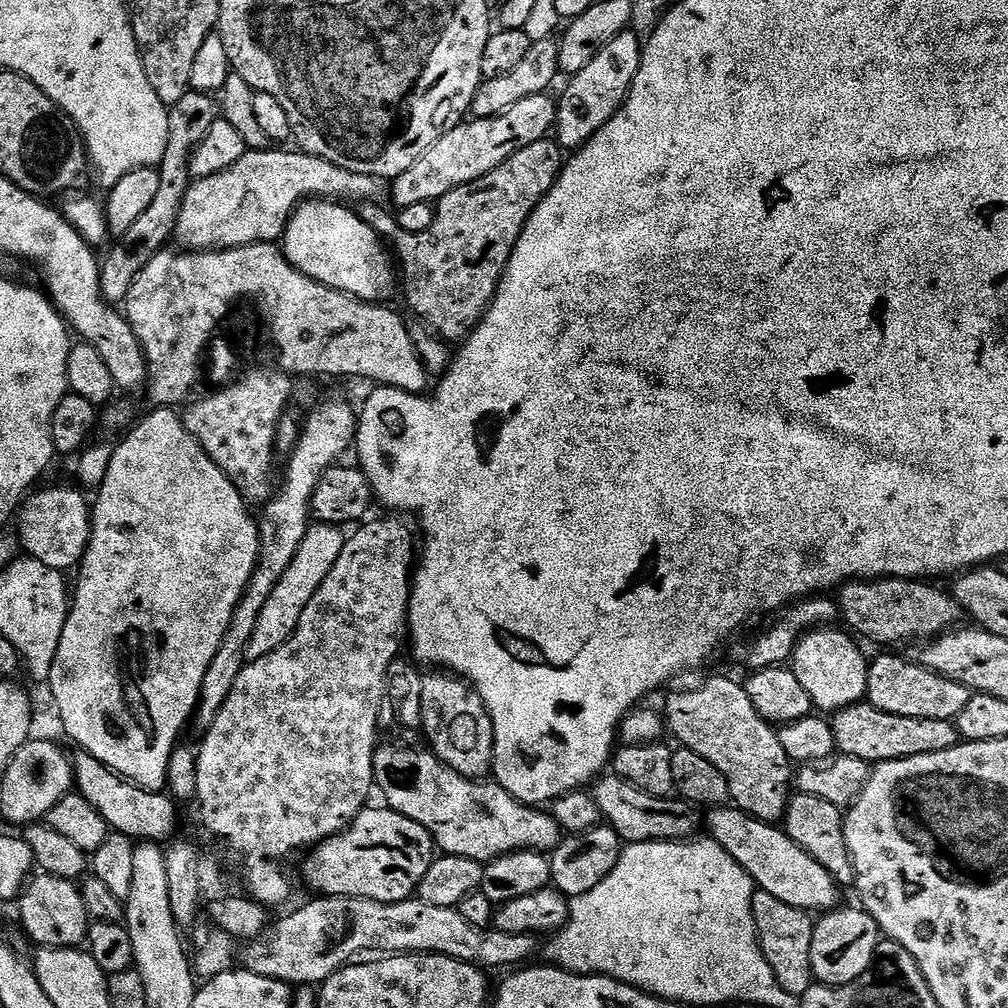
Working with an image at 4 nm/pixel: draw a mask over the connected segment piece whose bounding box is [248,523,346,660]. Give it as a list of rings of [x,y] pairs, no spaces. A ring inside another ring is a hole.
[[[313,523],[309,527],[306,538],[302,538],[302,546],[298,546],[298,554],[294,562],[290,562],[286,574],[282,574],[278,586],[274,586],[274,594],[266,598],[266,606],[262,606],[262,614],[258,614],[258,626],[254,626],[254,638],[250,638],[248,647],[249,660],[257,660],[278,650],[278,646],[282,646],[292,637],[302,618],[302,610],[306,610],[306,602],[314,598],[326,574],[330,574],[334,562],[338,562],[338,554],[342,554],[345,539],[345,529],[335,524]]]

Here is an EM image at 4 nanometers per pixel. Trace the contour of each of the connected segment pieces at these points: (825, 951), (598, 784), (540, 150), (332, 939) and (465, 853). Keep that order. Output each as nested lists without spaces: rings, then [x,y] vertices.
[[[837,907],[828,910],[815,921],[810,942],[810,962],[813,977],[821,984],[832,984],[837,988],[858,979],[871,966],[880,947],[882,933],[876,919],[863,907]]]
[[[615,774],[601,775],[595,781],[590,795],[596,801],[607,827],[614,829],[620,835],[621,841],[628,844],[684,842],[695,837],[692,835],[696,832],[695,814],[697,813],[693,805],[679,798],[651,796],[645,792],[639,792],[633,784],[627,784]]]
[[[545,138],[533,142],[523,150],[518,150],[518,154],[506,158],[506,162],[498,166],[498,170],[490,170],[490,174],[450,190],[450,194],[443,196],[435,205],[436,217],[426,232],[402,230],[397,217],[393,213],[391,216],[386,209],[379,208],[379,203],[360,202],[355,205],[354,211],[362,218],[362,222],[366,222],[370,230],[377,232],[381,240],[394,249],[398,272],[402,277],[402,292],[404,288],[404,296],[408,299],[409,306],[437,332],[435,335],[441,341],[463,341],[483,320],[484,313],[488,311],[488,307],[496,297],[500,280],[510,262],[510,254],[530,214],[540,205],[540,200],[560,177],[560,170],[565,160],[565,153],[555,139]]]
[[[326,896],[312,898],[309,904],[301,906],[297,912],[284,916],[273,923],[258,939],[243,945],[244,953],[239,953],[245,969],[259,976],[280,980],[289,986],[319,986],[339,968],[347,964],[368,964],[372,960],[383,960],[385,956],[401,954],[435,954],[449,956],[467,964],[474,964],[481,970],[488,968],[515,969],[523,965],[536,952],[536,936],[526,934],[506,934],[497,932],[495,927],[475,928],[456,908],[430,906],[419,898],[403,900],[397,904],[379,904],[373,900],[349,900],[347,896]]]
[[[381,743],[372,755],[372,779],[378,792],[384,795],[383,803],[392,811],[421,824],[432,835],[435,847],[441,853],[487,862],[511,852],[548,854],[560,845],[560,827],[547,811],[521,804],[495,782],[467,780],[453,768],[445,766],[431,748],[420,744]]]

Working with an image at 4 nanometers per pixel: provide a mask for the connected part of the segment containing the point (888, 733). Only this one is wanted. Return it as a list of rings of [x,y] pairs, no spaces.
[[[867,702],[843,708],[831,717],[830,725],[837,749],[845,756],[862,758],[869,766],[885,764],[888,760],[934,754],[961,743],[960,733],[953,721],[902,718],[898,714],[886,714]]]

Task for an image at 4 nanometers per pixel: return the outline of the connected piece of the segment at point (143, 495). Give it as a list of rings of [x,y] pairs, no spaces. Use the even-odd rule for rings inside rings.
[[[160,406],[152,412],[124,441],[119,445],[118,443],[112,449],[112,457],[110,458],[110,470],[106,470],[106,478],[102,481],[98,491],[95,493],[95,502],[91,505],[91,532],[89,534],[88,548],[85,550],[83,559],[78,565],[78,572],[80,572],[80,581],[77,582],[76,588],[74,584],[74,595],[70,600],[70,607],[68,609],[68,621],[65,624],[65,629],[62,631],[61,641],[58,642],[58,652],[54,657],[53,669],[50,670],[49,680],[46,683],[47,687],[52,688],[52,700],[56,703],[56,708],[60,711],[60,720],[64,723],[64,728],[68,731],[68,736],[74,743],[83,751],[89,754],[98,762],[102,762],[108,768],[111,768],[117,776],[128,781],[129,784],[136,785],[137,788],[145,792],[159,793],[165,787],[168,776],[168,762],[172,757],[172,751],[178,747],[176,740],[180,736],[180,731],[184,728],[184,723],[193,719],[196,711],[196,703],[200,697],[202,690],[202,678],[206,678],[206,670],[210,670],[210,661],[214,658],[214,654],[218,654],[218,646],[222,646],[222,638],[226,634],[226,630],[230,626],[230,618],[234,614],[234,610],[238,606],[238,602],[242,598],[242,594],[246,590],[246,586],[252,577],[252,571],[256,569],[256,559],[260,553],[260,530],[254,516],[248,513],[249,505],[246,503],[239,490],[230,482],[230,478],[226,478],[226,474],[222,474],[222,470],[210,457],[202,450],[202,446],[191,434],[186,430],[181,413],[172,406]]]

